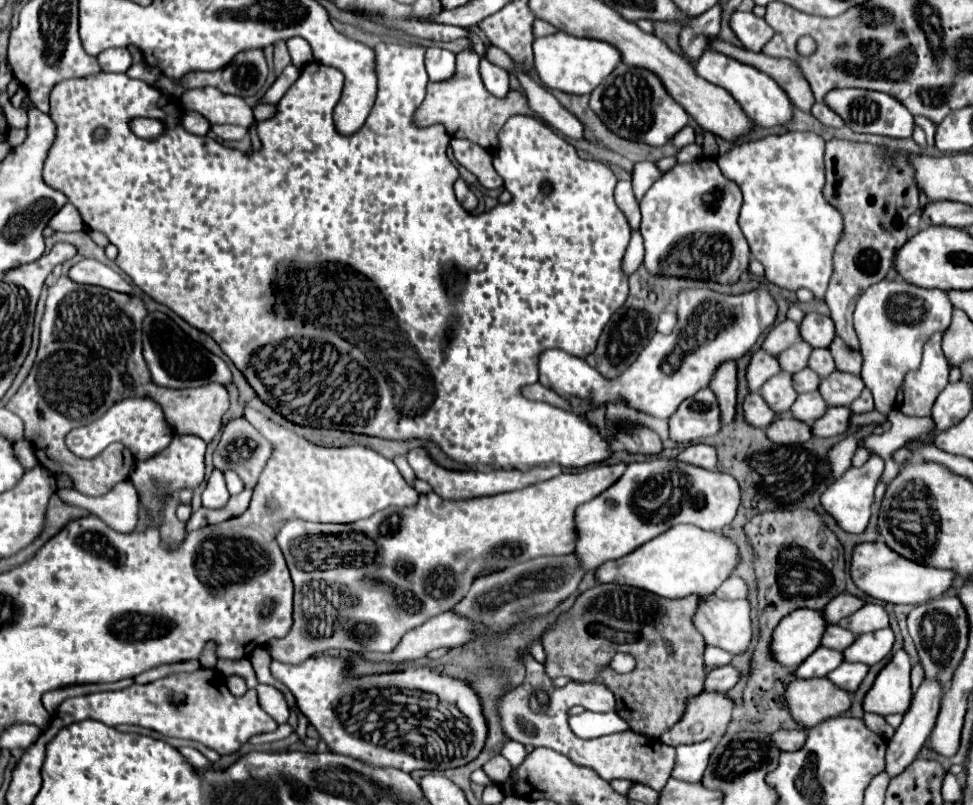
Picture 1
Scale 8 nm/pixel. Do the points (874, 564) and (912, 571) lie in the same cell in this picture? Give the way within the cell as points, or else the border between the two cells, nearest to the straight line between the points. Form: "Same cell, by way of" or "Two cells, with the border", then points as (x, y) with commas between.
Same cell, by way of (875, 566)

